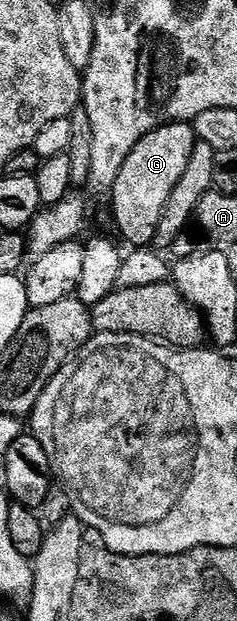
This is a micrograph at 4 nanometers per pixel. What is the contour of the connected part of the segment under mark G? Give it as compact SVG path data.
M172 123L145 135L137 147L129 151L117 175L117 183L113 183L109 194L111 209L115 212L115 225L120 235L128 241L128 246L147 247L154 242L165 203L169 195L173 195L177 179L185 175L185 166L189 163L189 155L193 155L196 140L194 128L190 124Z

